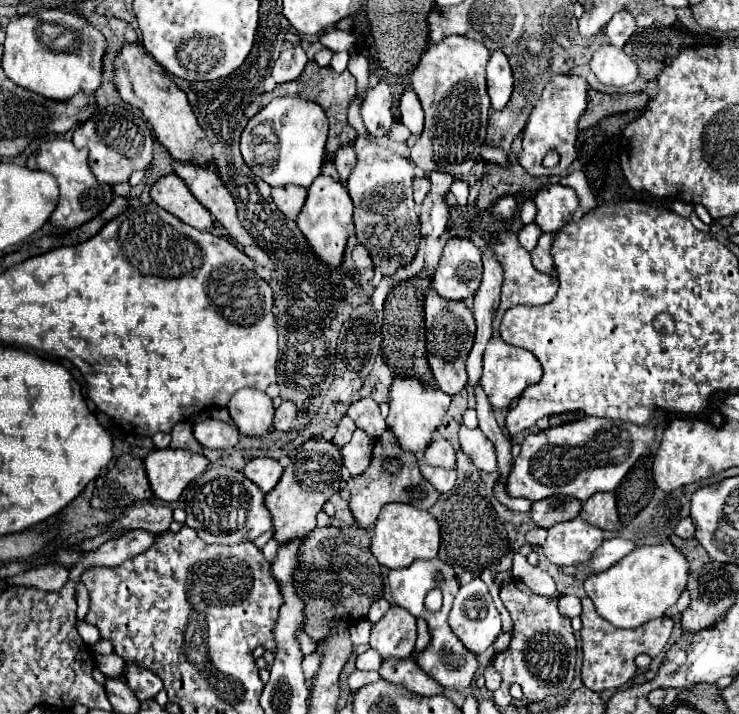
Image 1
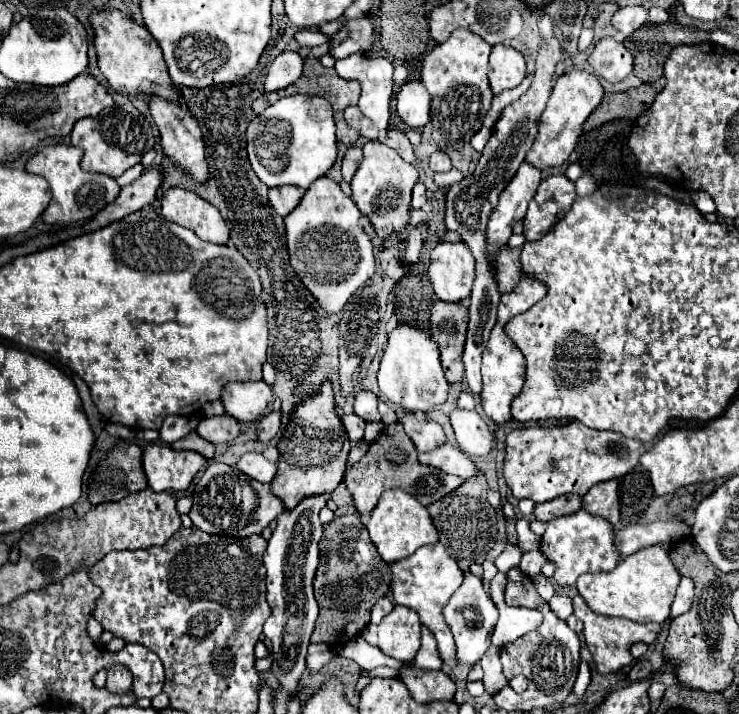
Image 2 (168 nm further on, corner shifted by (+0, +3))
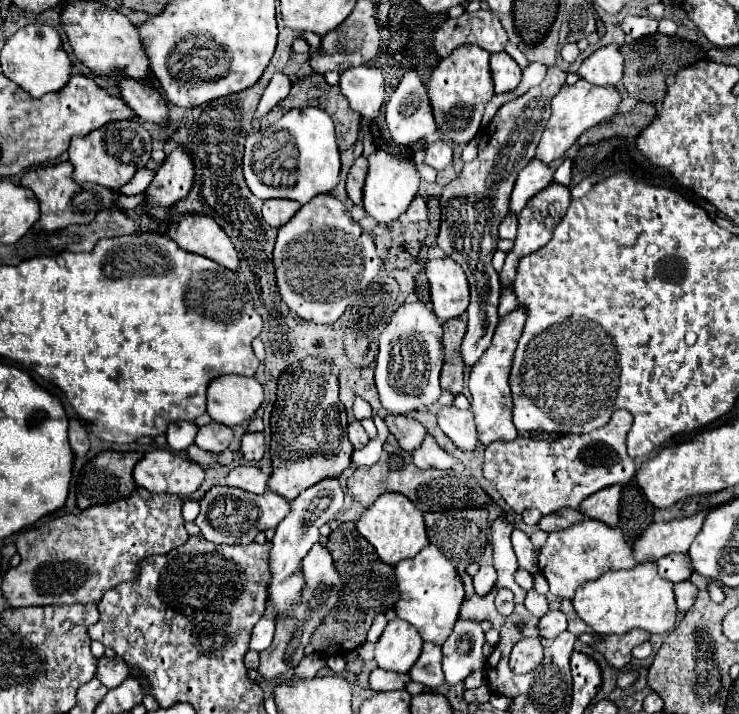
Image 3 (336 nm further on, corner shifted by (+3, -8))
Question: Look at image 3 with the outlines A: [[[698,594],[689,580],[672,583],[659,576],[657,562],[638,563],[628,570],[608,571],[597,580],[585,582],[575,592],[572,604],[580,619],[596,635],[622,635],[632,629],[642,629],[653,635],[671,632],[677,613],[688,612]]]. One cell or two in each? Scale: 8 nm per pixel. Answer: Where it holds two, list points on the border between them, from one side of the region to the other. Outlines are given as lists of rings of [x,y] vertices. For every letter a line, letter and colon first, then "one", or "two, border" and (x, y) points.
A: two, border (674, 583), (672, 589), (678, 611)

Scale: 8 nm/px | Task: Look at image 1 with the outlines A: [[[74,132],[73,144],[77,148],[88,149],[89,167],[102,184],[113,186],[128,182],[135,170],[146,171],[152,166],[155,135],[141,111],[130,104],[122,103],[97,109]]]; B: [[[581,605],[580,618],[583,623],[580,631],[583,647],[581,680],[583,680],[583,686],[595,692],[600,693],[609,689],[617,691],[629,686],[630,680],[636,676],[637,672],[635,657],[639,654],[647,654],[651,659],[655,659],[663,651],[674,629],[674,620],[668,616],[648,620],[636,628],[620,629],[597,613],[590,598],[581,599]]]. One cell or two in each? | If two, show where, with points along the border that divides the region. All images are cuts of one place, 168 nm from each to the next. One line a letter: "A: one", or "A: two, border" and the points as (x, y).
A: one
B: one

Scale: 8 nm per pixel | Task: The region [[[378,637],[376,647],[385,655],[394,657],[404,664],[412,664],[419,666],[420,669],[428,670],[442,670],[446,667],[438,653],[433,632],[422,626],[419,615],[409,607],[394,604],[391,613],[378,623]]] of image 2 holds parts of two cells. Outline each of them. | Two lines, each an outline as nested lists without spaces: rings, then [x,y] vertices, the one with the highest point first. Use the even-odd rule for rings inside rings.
[[[394,604],[391,613],[378,623],[376,647],[389,657],[412,664],[421,646],[422,628],[419,615],[413,609]]]
[[[423,627],[421,629],[421,636],[421,646],[417,656],[414,657],[414,661],[412,661],[412,665],[428,670],[445,669],[446,665],[438,653],[438,645],[436,645],[433,632]]]

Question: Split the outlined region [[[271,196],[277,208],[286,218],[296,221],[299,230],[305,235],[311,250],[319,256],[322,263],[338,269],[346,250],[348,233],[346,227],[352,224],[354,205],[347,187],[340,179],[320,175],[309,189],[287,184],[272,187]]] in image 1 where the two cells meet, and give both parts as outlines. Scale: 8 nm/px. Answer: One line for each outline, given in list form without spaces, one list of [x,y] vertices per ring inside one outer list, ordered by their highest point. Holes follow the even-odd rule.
[[[320,175],[315,178],[311,187],[307,189],[308,195],[296,223],[305,235],[311,250],[319,256],[322,263],[338,269],[346,250],[348,233],[346,227],[352,224],[354,205],[349,197],[347,187],[340,179],[332,176]]]
[[[287,184],[285,186],[272,187],[271,196],[277,208],[286,218],[296,221],[299,216],[308,192],[306,188]]]

